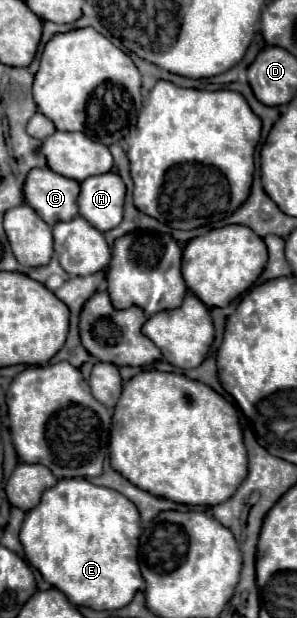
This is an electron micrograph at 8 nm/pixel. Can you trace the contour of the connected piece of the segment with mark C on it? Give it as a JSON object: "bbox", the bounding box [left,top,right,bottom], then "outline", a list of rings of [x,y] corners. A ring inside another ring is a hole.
{"bbox":[24,166,80,226],"outline":[[[48,166],[30,170],[24,182],[26,204],[50,226],[62,220],[72,220],[78,214],[78,194],[80,184],[76,180],[64,178]]]}

